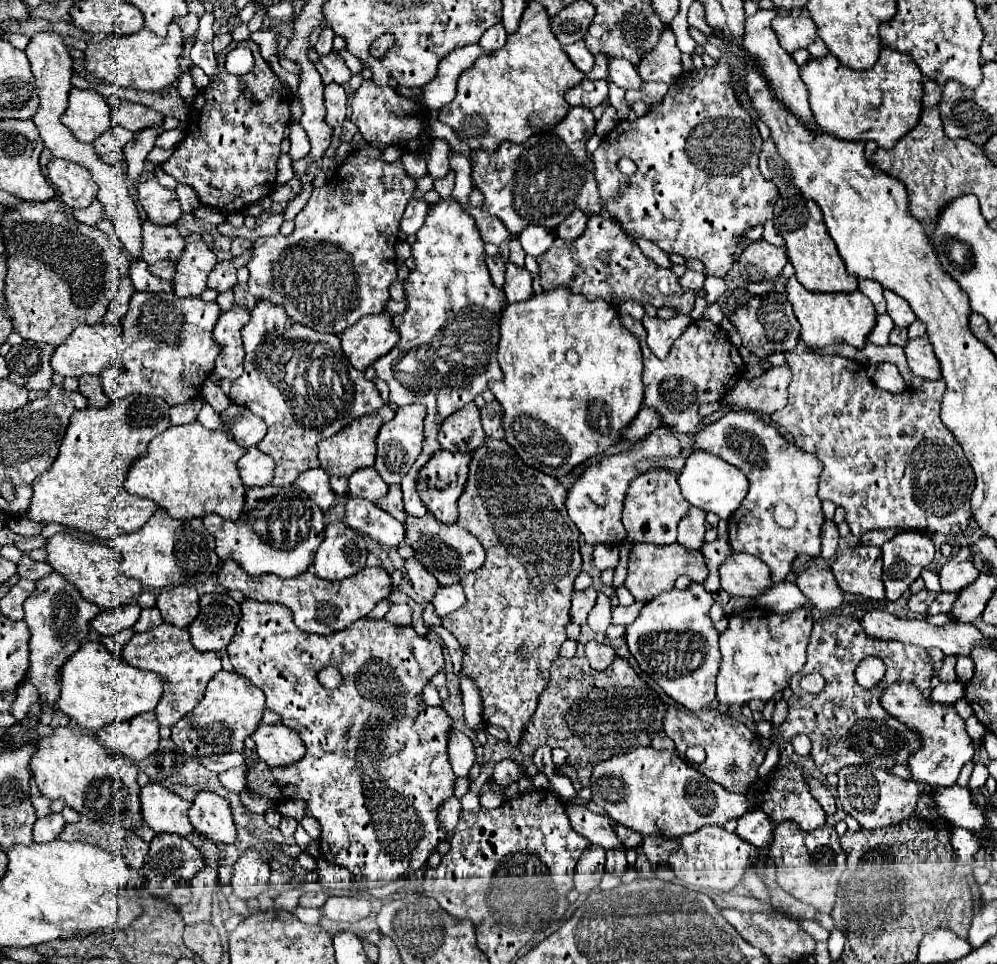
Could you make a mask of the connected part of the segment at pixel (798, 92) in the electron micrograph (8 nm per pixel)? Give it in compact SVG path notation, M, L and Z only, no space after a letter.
M758 9L756 15L748 17L746 19L746 33L744 33L744 49L750 53L752 59L758 59L758 65L762 67L766 79L770 81L770 85L774 87L776 91L776 97L786 105L790 107L790 111L794 111L794 115L806 123L808 127L814 127L816 121L812 117L812 111L810 111L810 105L808 105L808 91L806 91L806 85L804 81L800 79L800 67L790 59L790 55L786 51L782 51L780 43L778 43L778 37L774 35L774 29L772 29L772 19L778 17L778 11L776 9Z

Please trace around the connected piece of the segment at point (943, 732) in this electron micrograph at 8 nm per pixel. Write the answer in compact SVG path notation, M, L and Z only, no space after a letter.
M894 683L884 689L882 693L882 707L896 717L898 721L906 723L910 729L922 735L922 749L914 753L908 761L908 769L912 779L926 783L926 785L954 785L960 769L974 757L974 741L964 729L964 719L960 719L950 705L932 705L928 703L920 689L912 683Z

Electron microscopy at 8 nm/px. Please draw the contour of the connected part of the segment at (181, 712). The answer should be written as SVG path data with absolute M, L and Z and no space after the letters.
M162 623L160 627L154 627L144 633L134 633L134 637L126 643L122 657L128 665L154 671L162 677L164 693L154 709L156 719L162 727L174 727L178 719L182 719L190 709L194 709L204 697L208 681L222 669L220 657L216 653L198 651L190 643L188 629L180 629L168 623Z

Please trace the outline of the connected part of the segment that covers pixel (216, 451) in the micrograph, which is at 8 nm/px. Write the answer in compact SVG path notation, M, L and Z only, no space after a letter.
M200 421L178 427L168 427L162 435L154 437L144 455L130 465L126 475L126 491L148 497L164 507L174 519L204 517L218 513L224 519L238 519L244 505L244 483L238 475L236 463L244 449L222 431L208 431Z

